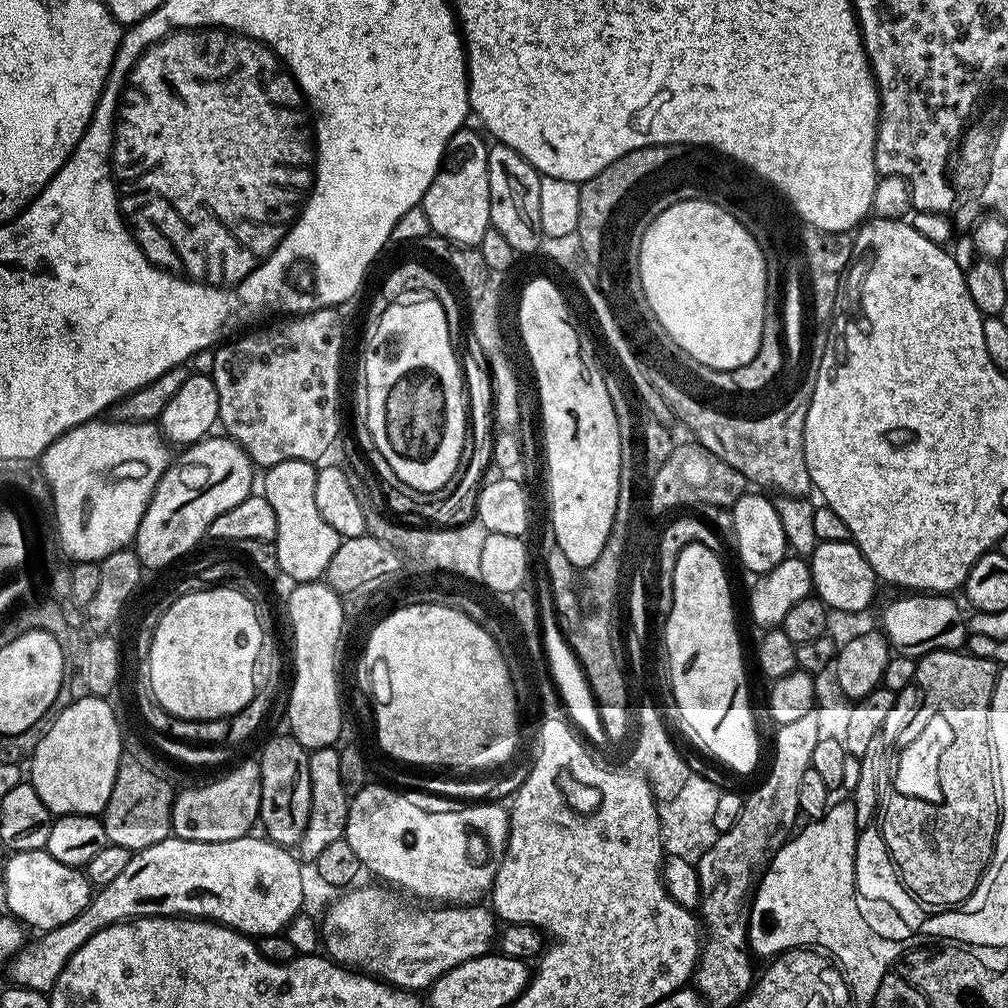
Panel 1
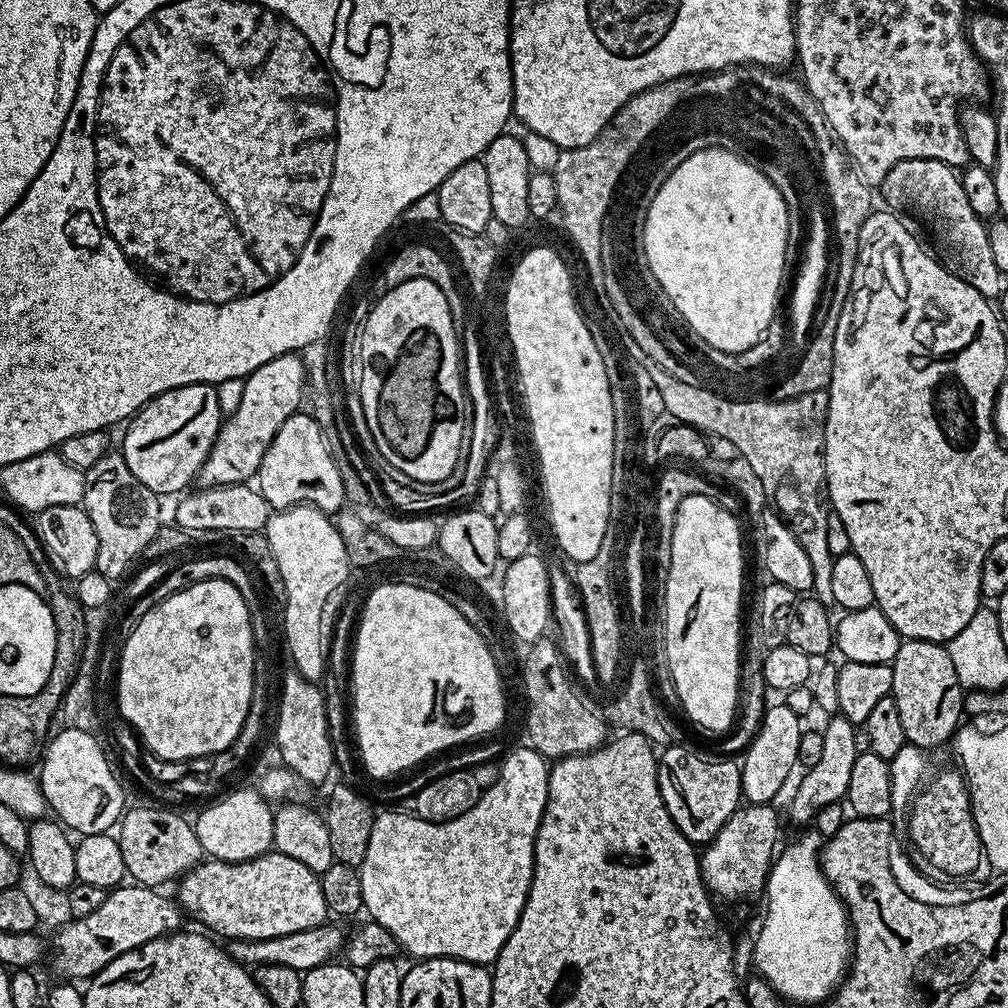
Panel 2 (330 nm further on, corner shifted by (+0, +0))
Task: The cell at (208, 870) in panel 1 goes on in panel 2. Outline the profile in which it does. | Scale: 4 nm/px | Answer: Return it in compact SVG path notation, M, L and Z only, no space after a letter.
M275 850L242 862L205 859L180 877L178 887L181 909L205 924L200 926L209 933L228 936L229 941L278 938L317 928L330 916L326 898L322 898L319 875Z

